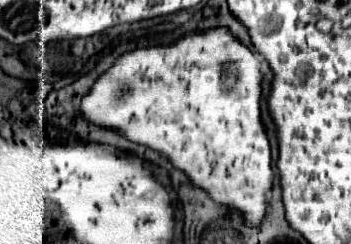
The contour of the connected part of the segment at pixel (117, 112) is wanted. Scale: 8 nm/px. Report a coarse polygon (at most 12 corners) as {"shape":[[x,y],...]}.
{"shape":[[228,29],[118,59],[84,117],[266,213],[254,53]]}

